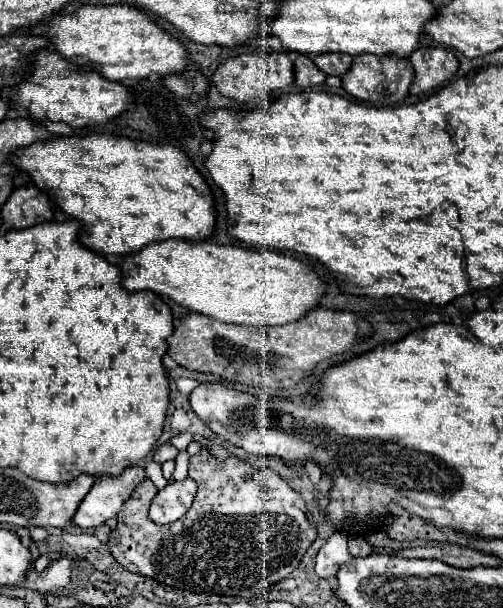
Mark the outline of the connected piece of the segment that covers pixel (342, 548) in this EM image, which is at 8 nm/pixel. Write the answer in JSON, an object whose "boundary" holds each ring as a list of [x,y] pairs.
{"boundary":[[[336,531],[318,552],[315,559],[315,572],[321,578],[332,578],[332,583],[334,583],[334,577],[339,566],[346,563],[346,561],[350,561],[350,559],[352,559],[352,555],[348,551],[346,533]]]}

